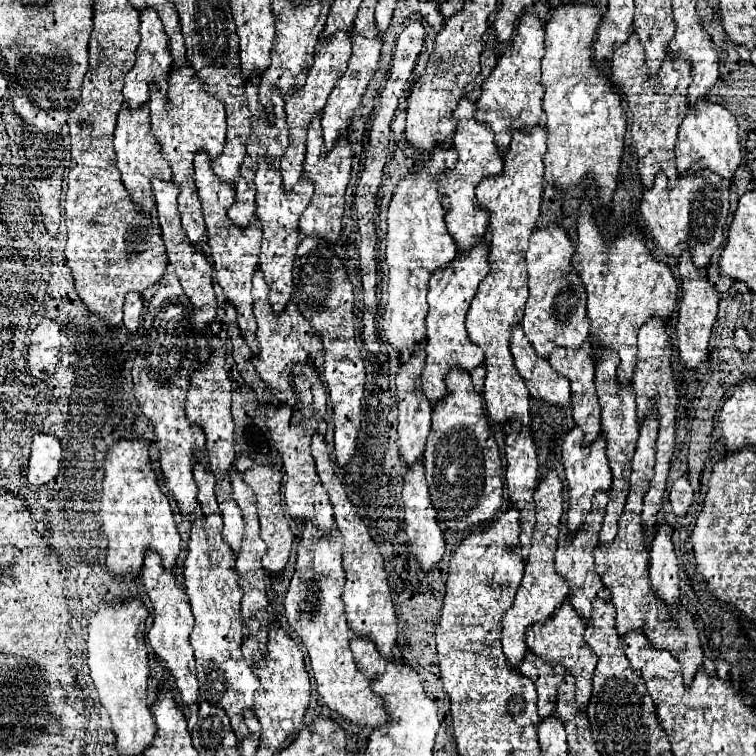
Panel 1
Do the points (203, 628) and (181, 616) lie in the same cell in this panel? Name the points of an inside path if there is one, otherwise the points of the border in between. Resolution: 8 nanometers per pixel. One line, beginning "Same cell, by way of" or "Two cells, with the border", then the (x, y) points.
Two cells, with the border (185, 589), (194, 618), (194, 626), (189, 636), (189, 642), (193, 647), (195, 668), (201, 693), (200, 698)

